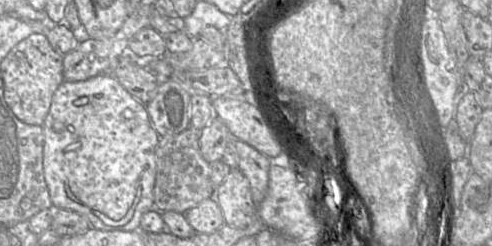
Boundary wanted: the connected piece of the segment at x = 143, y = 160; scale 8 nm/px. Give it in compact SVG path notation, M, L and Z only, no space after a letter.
M98 75L77 82L63 81L53 95L42 127L43 172L52 207L75 211L99 230L139 230L142 215L154 209L156 147L160 139L146 105L129 94L113 75Z

